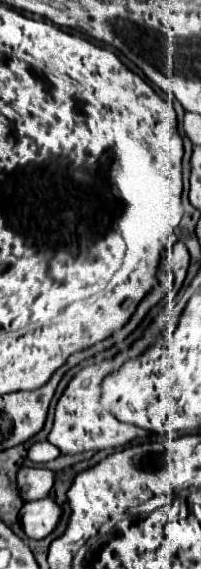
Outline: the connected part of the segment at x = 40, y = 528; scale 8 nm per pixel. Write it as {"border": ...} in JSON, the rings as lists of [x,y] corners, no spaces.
{"border":[[[52,498],[26,502],[20,512],[22,528],[26,536],[34,540],[46,538],[56,528],[60,516],[62,516],[62,508]]]}

